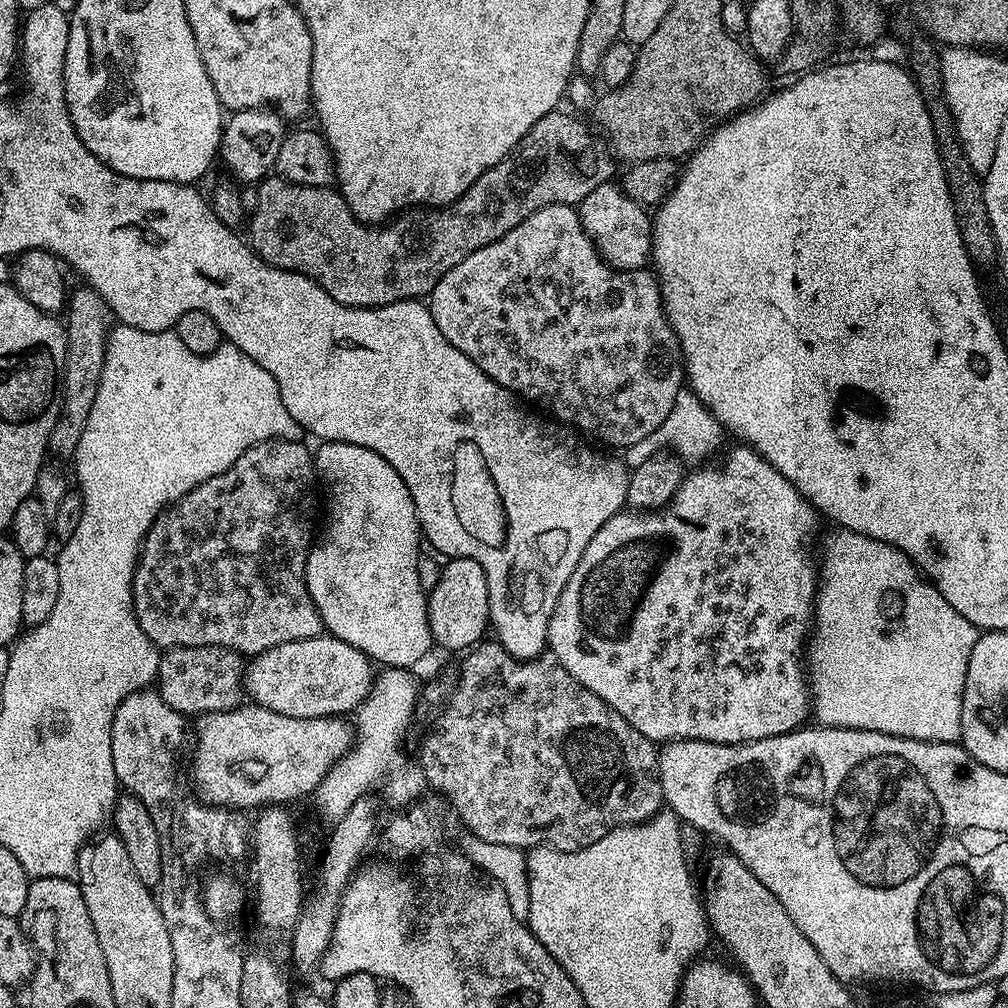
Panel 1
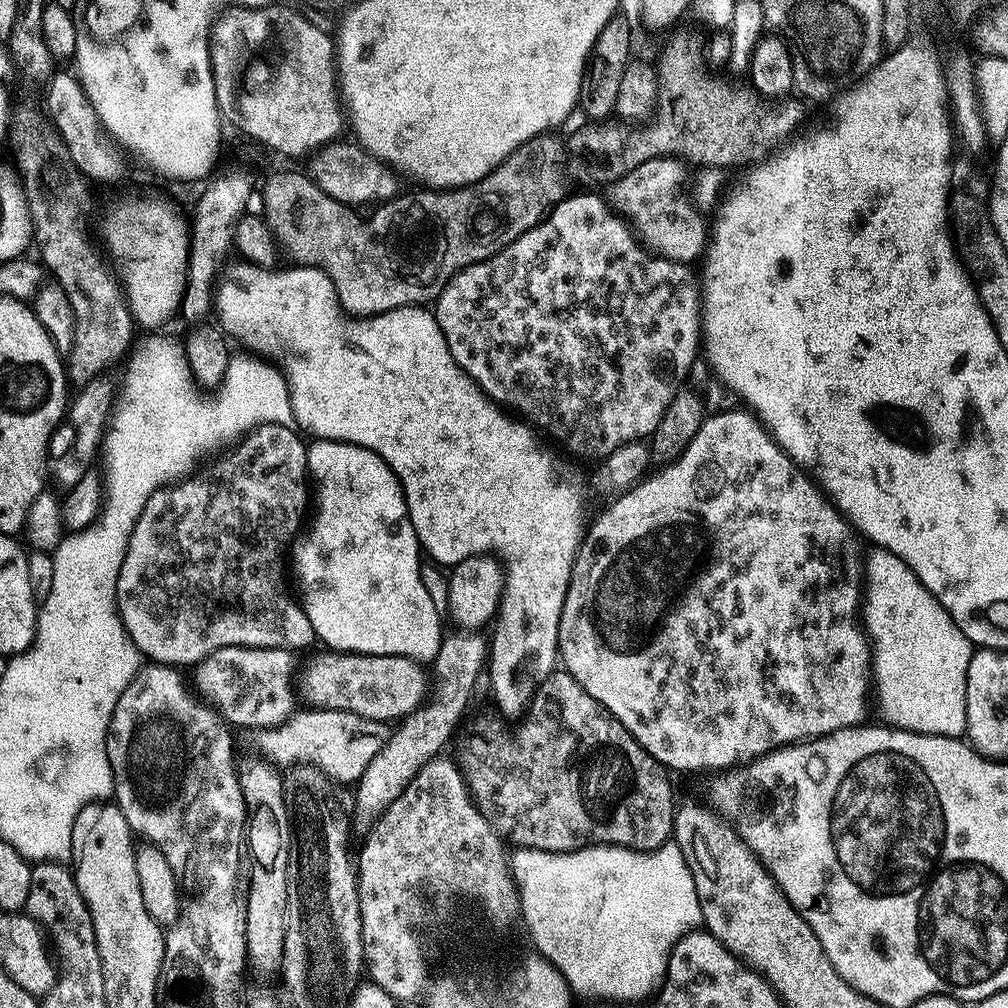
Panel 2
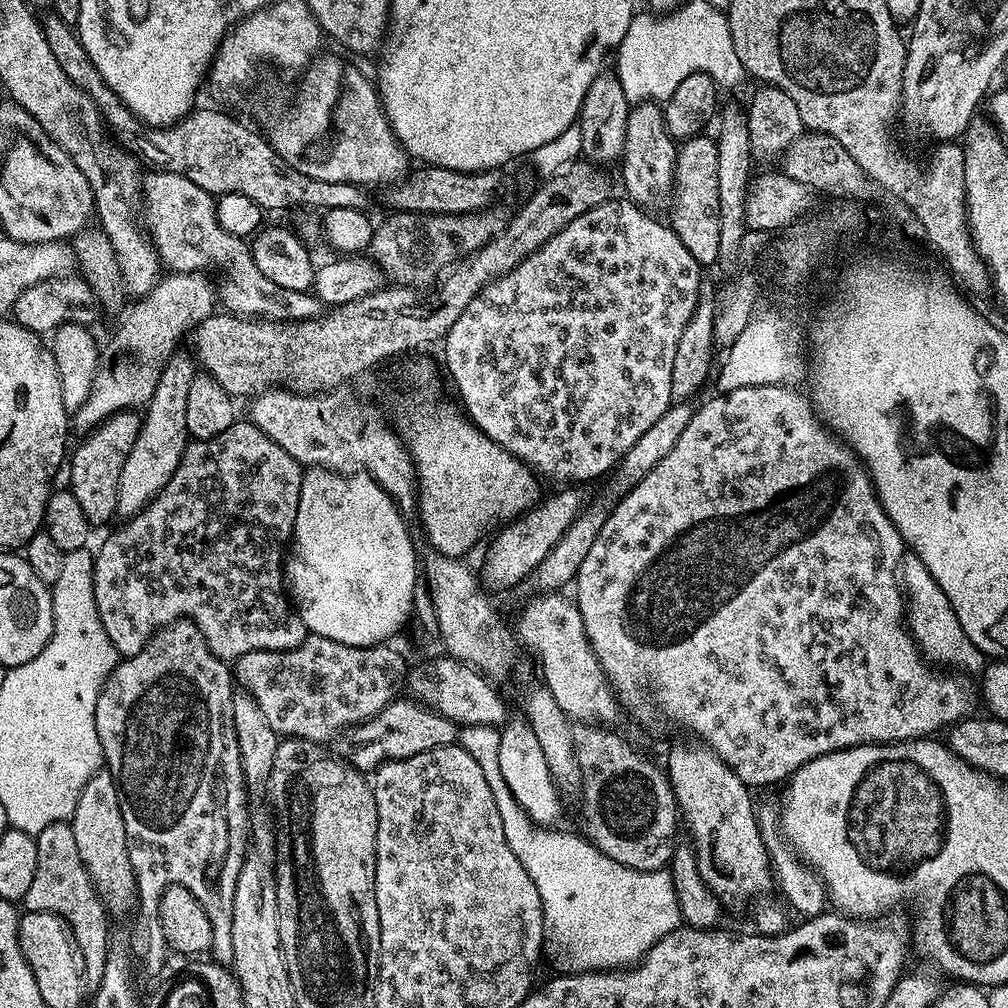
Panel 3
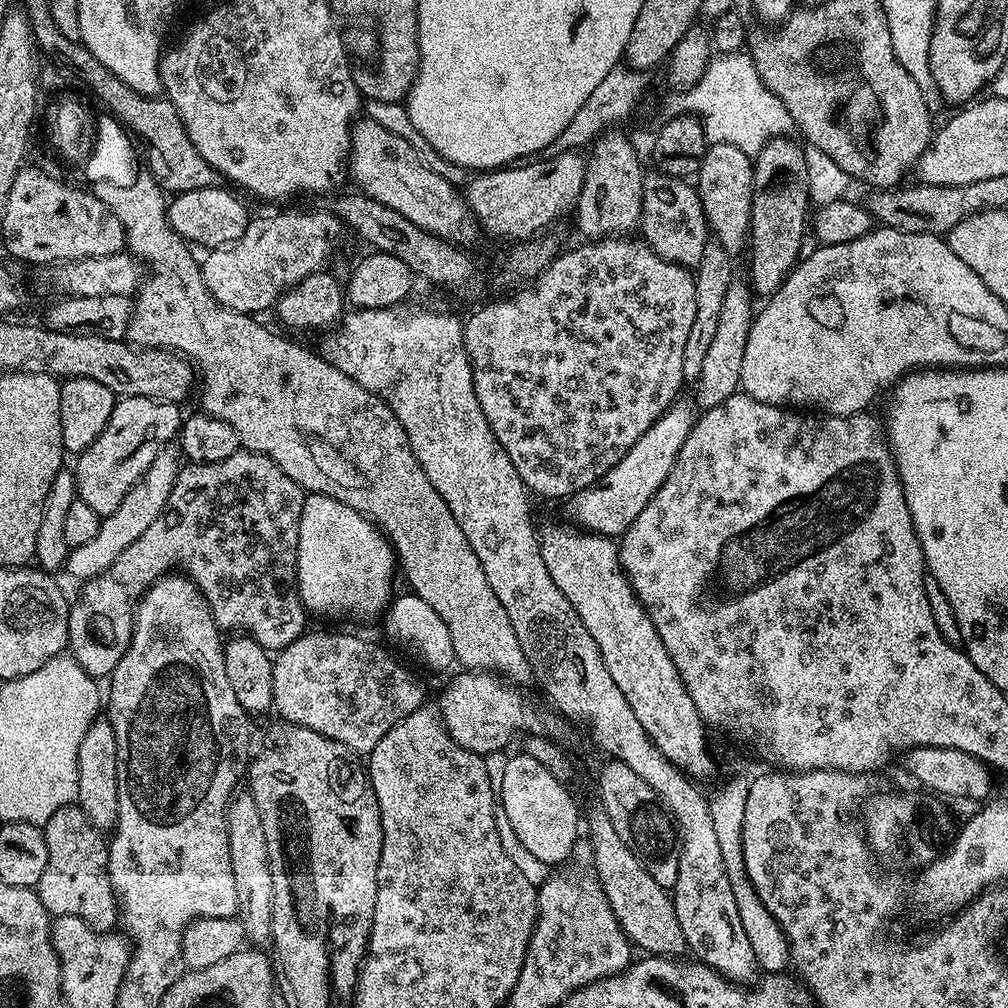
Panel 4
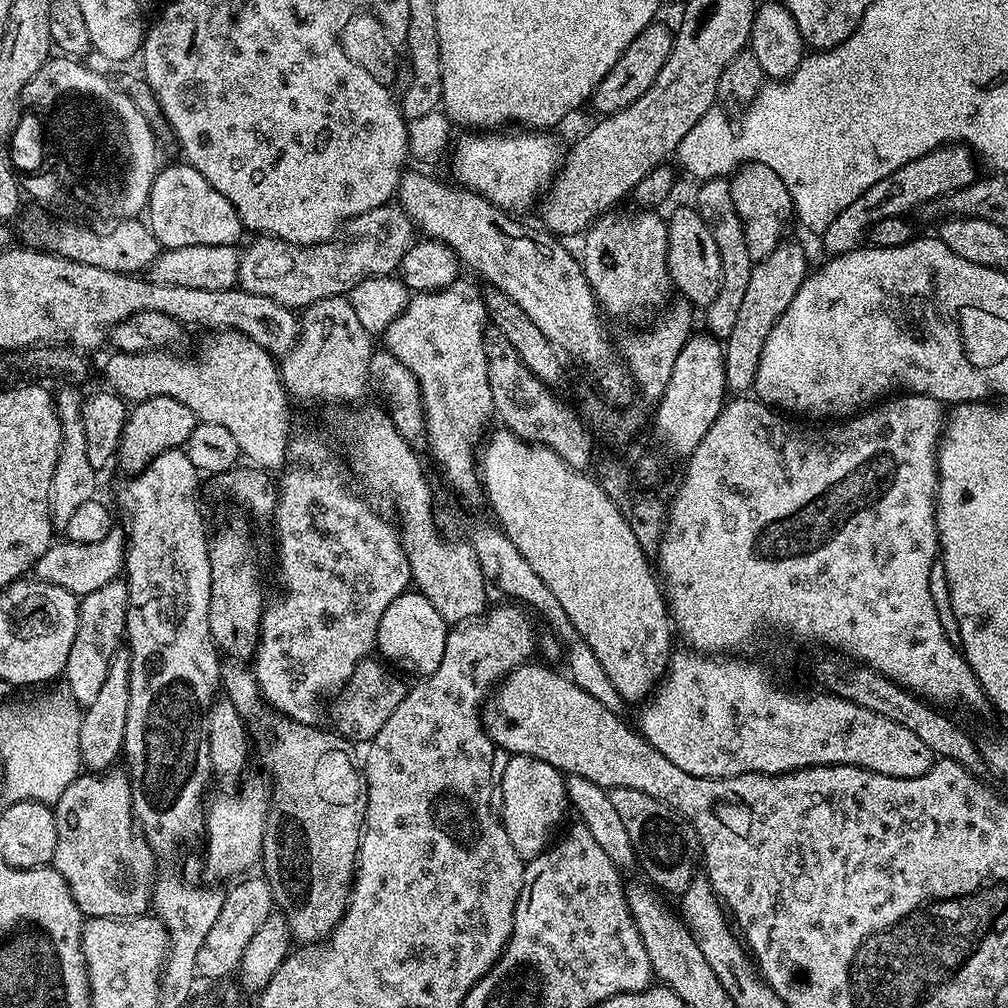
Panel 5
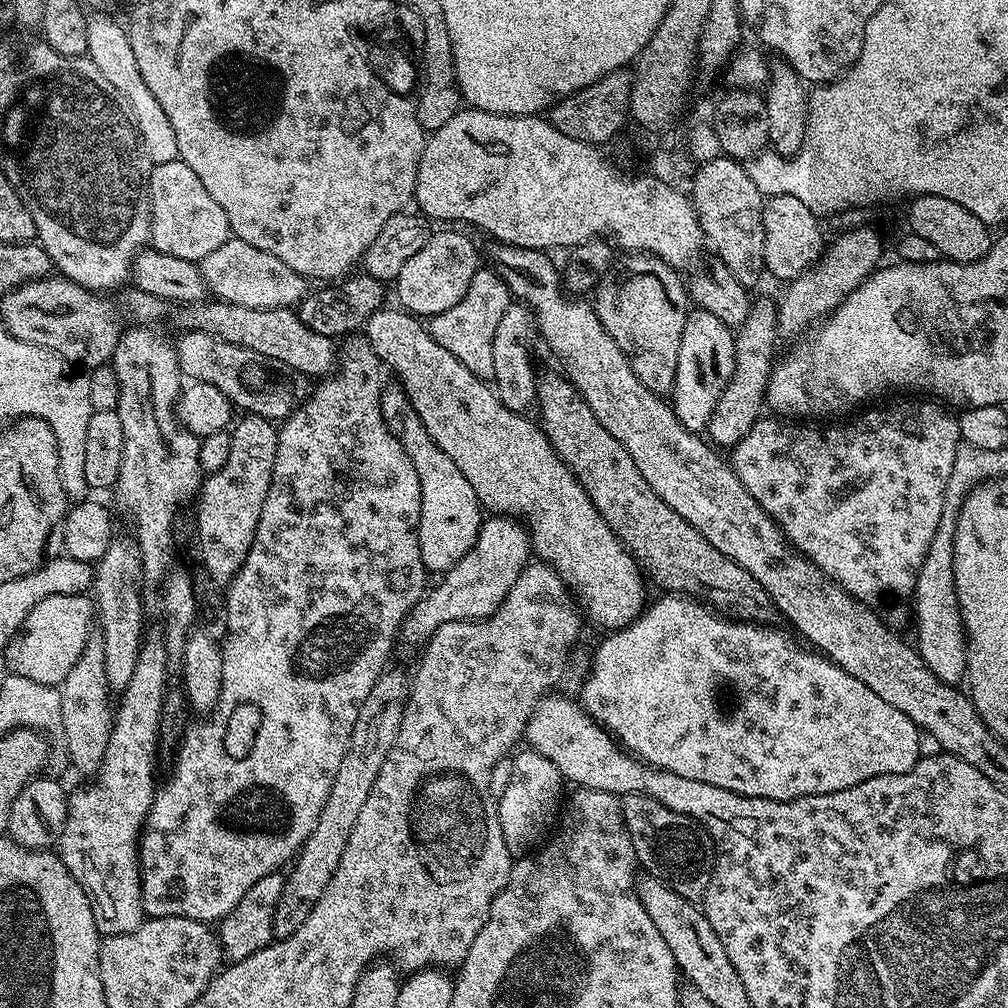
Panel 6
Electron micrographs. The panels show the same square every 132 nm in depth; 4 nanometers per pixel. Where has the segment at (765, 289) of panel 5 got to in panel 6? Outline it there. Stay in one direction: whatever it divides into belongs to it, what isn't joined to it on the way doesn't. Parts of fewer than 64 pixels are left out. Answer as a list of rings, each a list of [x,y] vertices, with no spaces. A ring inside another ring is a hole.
[[[756,300],[750,314],[746,314],[746,322],[735,329],[736,349],[734,350],[734,374],[722,394],[718,398],[718,406],[714,406],[714,414],[710,414],[710,422],[706,429],[706,436],[717,449],[731,450],[761,419],[766,408],[768,383],[772,377],[772,370],[776,356],[776,314],[778,308],[768,300]]]

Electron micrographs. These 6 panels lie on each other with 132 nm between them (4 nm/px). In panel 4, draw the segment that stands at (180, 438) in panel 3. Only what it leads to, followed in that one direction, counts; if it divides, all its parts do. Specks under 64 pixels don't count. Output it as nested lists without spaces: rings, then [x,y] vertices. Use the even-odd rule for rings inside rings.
[[[172,446],[163,448],[158,458],[150,462],[150,470],[146,470],[146,474],[142,474],[142,478],[126,494],[126,498],[122,498],[122,506],[118,506],[114,514],[101,519],[100,529],[95,538],[69,551],[66,572],[69,572],[77,582],[92,580],[98,574],[102,574],[102,570],[109,568],[114,558],[118,558],[118,554],[122,554],[122,550],[130,546],[130,542],[142,538],[143,532],[162,514],[167,499],[174,490],[181,467],[181,453]]]

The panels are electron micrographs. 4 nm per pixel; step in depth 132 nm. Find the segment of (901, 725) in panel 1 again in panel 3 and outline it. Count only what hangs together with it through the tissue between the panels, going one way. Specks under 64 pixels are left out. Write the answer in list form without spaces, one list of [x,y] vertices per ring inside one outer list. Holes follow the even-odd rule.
[[[908,550],[900,557],[898,580],[906,601],[906,627],[911,639],[916,641],[921,657],[933,665],[949,664],[952,667],[949,669],[961,673],[979,673],[986,664],[984,653],[972,645],[970,638],[966,638],[946,594],[942,594],[938,582],[934,582],[930,570],[926,570],[922,558],[918,558],[915,552]]]

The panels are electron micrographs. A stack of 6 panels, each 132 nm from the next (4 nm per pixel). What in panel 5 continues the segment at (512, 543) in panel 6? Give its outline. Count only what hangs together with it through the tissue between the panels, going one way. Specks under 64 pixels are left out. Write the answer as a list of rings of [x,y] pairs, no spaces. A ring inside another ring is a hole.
[[[409,590],[386,606],[382,622],[378,622],[376,648],[385,657],[380,656],[401,673],[413,672],[416,678],[423,678],[438,670],[438,662],[442,662],[442,650],[445,649],[445,635],[446,625],[442,614],[438,614],[438,610],[434,610],[434,606],[430,606],[430,602],[418,590]]]

